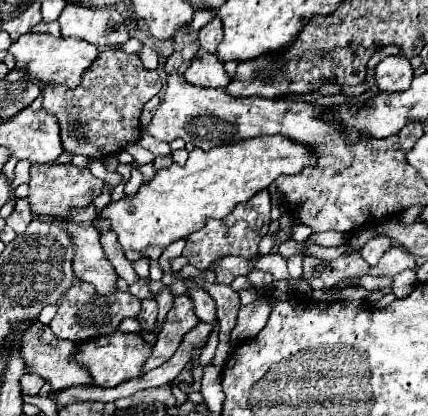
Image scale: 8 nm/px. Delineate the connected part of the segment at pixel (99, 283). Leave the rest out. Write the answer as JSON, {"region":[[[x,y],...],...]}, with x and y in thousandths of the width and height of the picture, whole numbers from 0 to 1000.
{"region":[[[152,536],[152,550],[161,550],[180,589],[171,656],[189,675],[213,680],[227,709],[255,709],[273,700],[273,656],[236,599],[227,550],[217,550],[217,541],[161,541],[161,536]]]}

